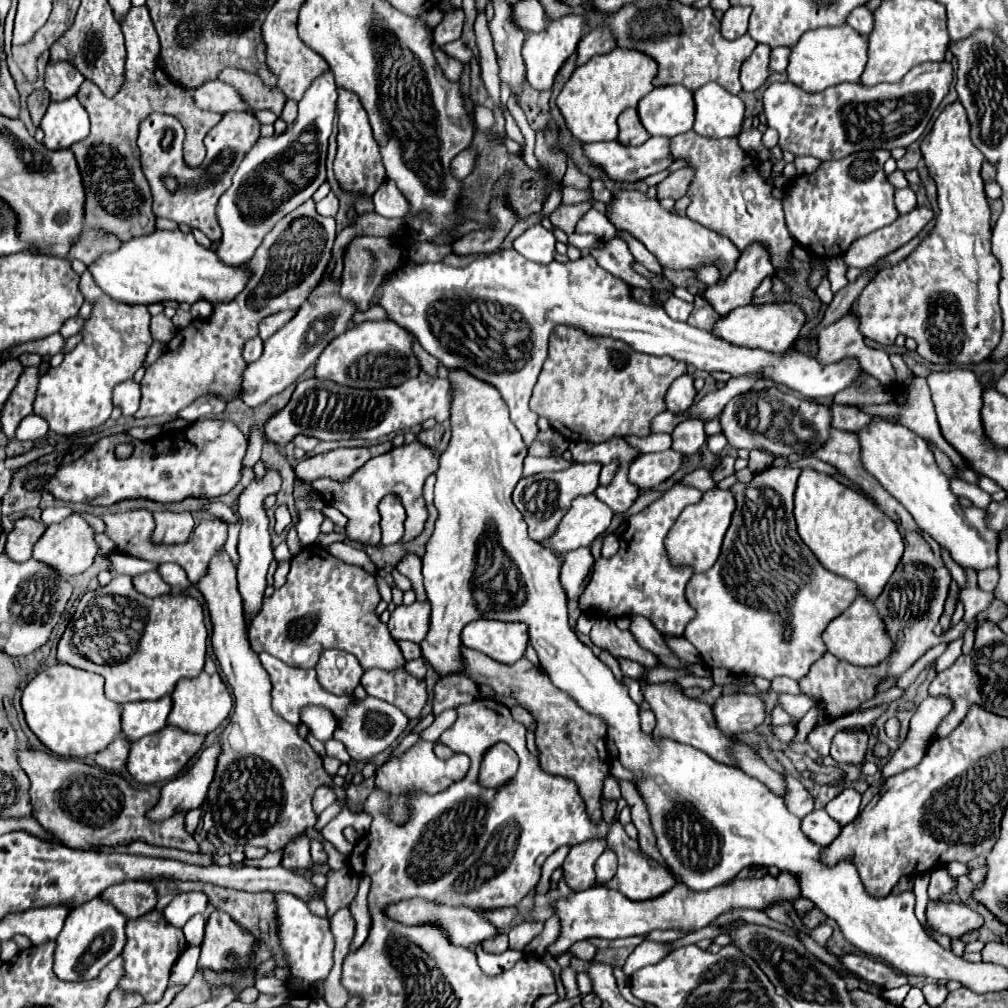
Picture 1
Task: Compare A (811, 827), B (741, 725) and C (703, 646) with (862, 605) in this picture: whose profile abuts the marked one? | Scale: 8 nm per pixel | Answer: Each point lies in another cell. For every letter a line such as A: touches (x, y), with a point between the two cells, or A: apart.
A: apart
B: apart
C: touches (830, 622)

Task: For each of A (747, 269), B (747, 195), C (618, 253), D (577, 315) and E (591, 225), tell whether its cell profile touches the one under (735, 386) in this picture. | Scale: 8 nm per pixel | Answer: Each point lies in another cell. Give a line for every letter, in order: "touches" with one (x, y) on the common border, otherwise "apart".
A: apart
B: apart
C: apart
D: touches (748, 374)
E: apart

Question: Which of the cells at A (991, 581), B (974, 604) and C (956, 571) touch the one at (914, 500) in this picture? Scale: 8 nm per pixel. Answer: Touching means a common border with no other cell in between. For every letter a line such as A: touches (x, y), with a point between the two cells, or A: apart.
A: touches (987, 568)
B: touches (971, 569)
C: touches (952, 556)

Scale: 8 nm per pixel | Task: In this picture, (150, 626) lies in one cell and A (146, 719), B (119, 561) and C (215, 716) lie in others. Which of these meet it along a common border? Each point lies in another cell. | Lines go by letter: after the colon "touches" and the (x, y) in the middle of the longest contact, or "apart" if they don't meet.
A: touches (145, 700)
B: touches (126, 574)
C: touches (187, 678)

